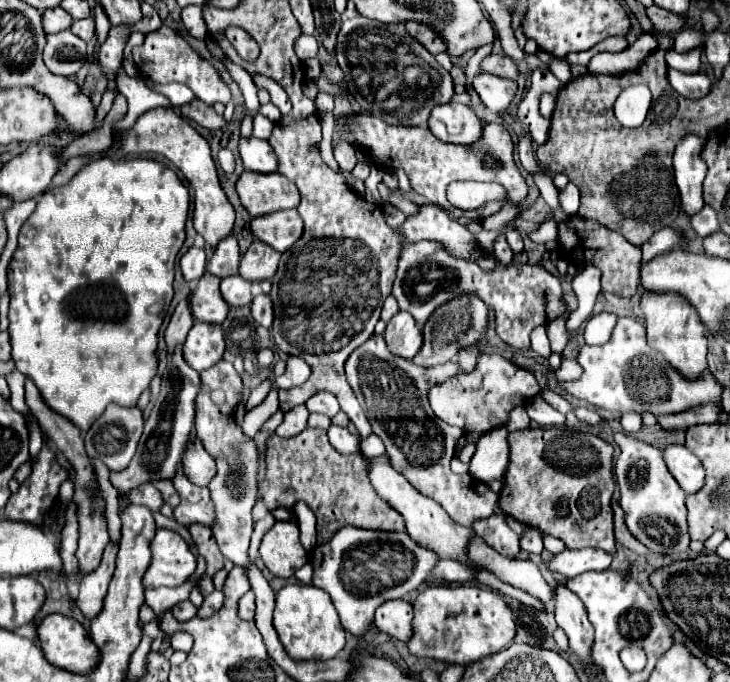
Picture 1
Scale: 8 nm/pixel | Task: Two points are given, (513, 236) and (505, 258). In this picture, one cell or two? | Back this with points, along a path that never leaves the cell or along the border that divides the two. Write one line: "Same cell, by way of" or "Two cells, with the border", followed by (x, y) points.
Two cells, with the border (504, 234), (504, 236), (507, 238), (508, 244), (511, 246), (511, 249), (513, 250), (515, 257)

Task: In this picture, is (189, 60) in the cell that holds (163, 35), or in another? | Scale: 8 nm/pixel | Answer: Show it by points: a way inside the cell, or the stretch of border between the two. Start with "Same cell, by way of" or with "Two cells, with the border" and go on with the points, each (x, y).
Same cell, by way of (176, 49)

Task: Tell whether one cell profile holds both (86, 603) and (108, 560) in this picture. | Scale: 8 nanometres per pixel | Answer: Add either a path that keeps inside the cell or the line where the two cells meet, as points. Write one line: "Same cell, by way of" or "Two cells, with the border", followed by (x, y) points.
Same cell, by way of (95, 581)

